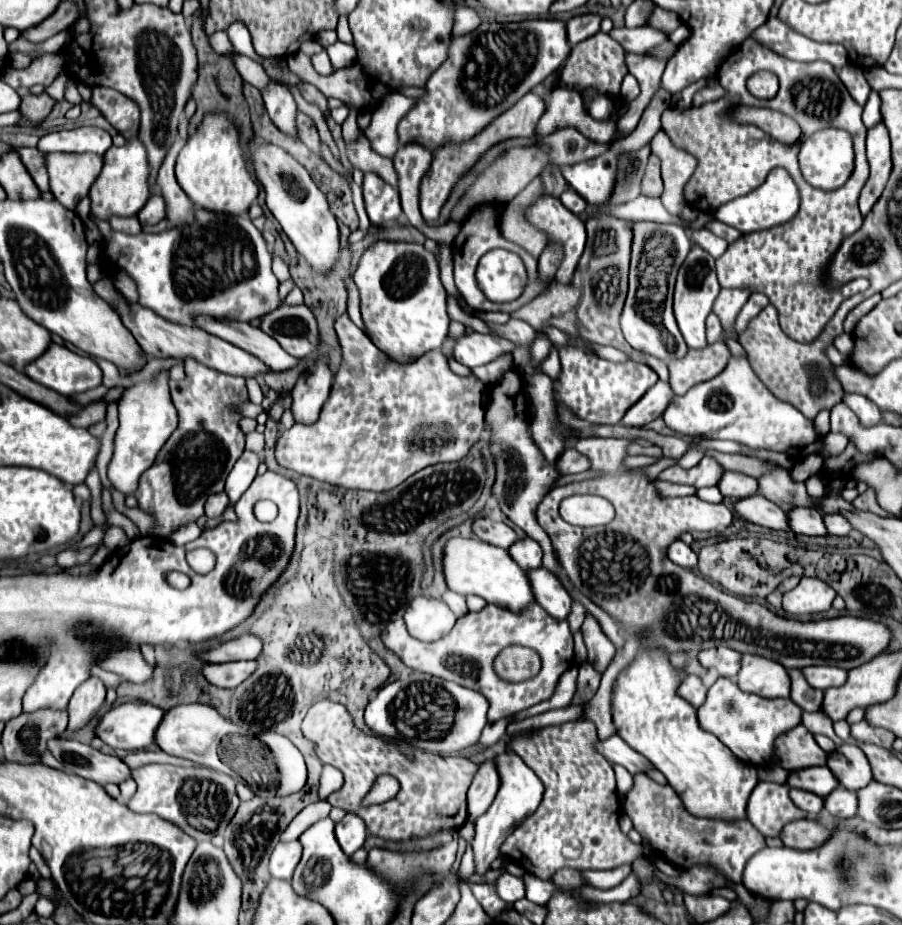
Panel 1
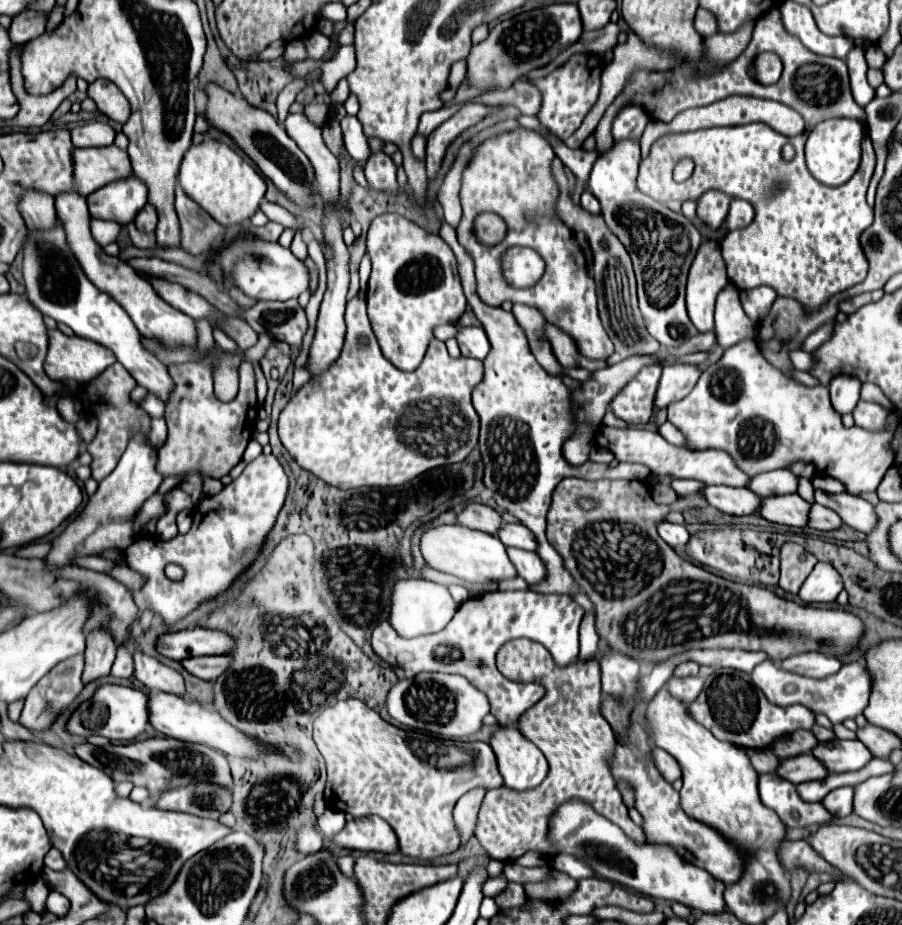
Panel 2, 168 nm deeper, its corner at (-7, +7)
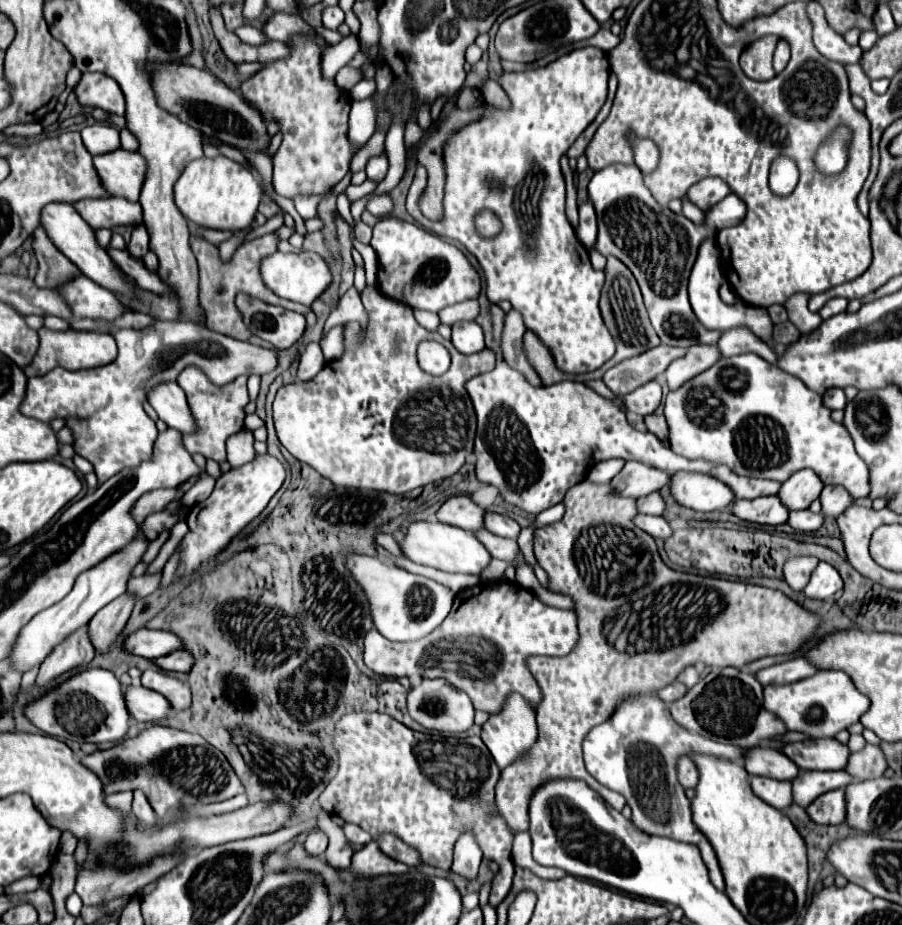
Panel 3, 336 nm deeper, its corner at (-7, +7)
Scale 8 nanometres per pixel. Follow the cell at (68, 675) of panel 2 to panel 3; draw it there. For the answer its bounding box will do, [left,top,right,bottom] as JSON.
[37,626,95,686]

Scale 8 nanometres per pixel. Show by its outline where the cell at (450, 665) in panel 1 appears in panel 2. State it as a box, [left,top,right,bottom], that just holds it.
[371,590,585,726]

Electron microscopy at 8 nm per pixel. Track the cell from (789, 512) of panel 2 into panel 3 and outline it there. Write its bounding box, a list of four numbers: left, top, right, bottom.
[731,496,787,526]

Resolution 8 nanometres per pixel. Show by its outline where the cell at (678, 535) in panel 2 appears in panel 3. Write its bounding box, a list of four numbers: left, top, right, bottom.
[633,514,671,540]

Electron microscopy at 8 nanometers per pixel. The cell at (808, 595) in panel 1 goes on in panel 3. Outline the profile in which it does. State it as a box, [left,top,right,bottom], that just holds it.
[803,562,843,600]

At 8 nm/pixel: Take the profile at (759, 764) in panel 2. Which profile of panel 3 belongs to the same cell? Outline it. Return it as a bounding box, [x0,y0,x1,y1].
[583,696,743,892]

